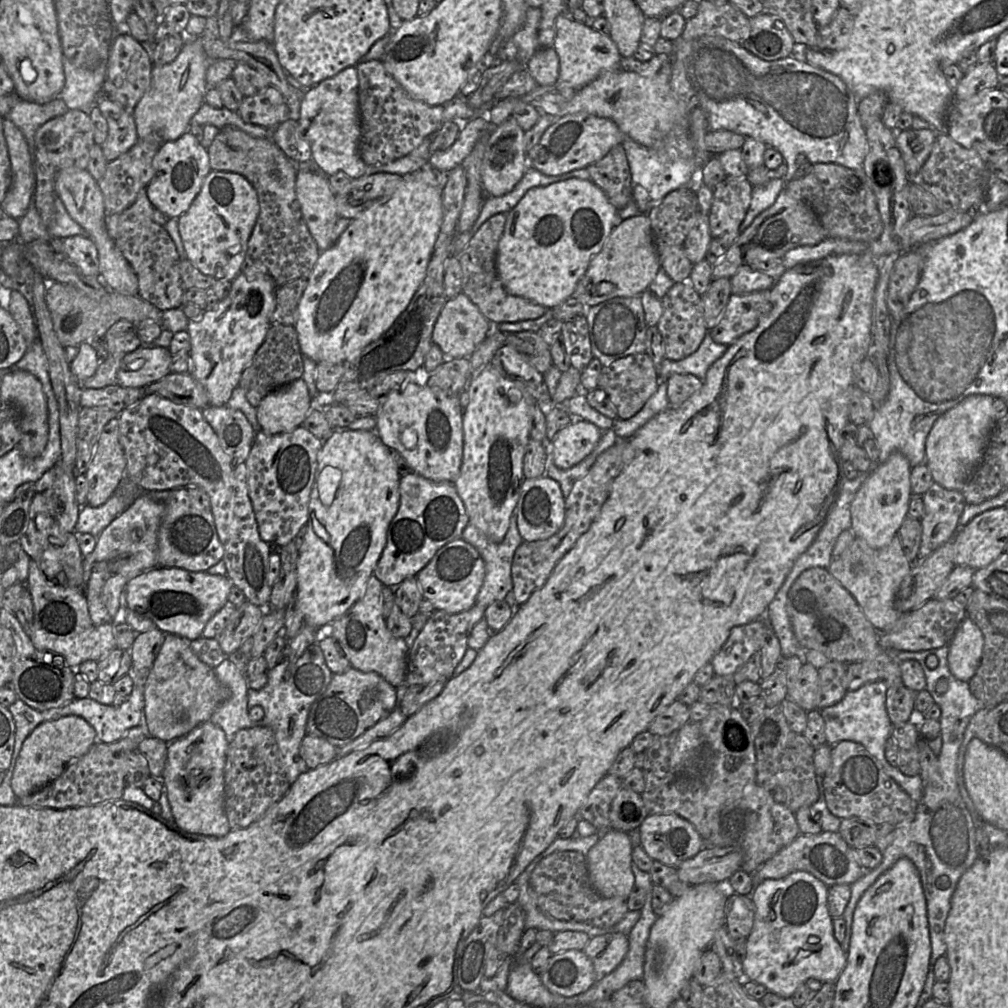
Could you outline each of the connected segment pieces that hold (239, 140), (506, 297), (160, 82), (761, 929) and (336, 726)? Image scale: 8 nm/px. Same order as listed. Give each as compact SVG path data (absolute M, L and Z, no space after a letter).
M226 126L207 149L212 170L244 176L258 195L259 214L248 241L241 273L246 277L268 275L276 287L310 276L320 251L303 218L296 196L297 169L271 137L255 138L243 130Z
M498 213L486 220L472 236L458 257L462 269L464 293L490 323L513 323L541 317L548 309L531 300L509 294L499 277L496 260L500 238L506 222L505 213Z
M214 15L206 18L205 29L199 36L187 37L183 33L184 44L174 61L153 65L150 85L133 112L139 139L159 146L177 140L188 131L192 117L204 103L208 88L216 88L221 81L231 78L237 62L232 59L210 61L203 49L201 37L217 39L218 36L218 20Z
M795 871L788 876L781 879L766 879L754 886L754 890L751 894L751 900L754 904L754 921L751 933L746 938L746 953L744 959L740 963L740 974L743 975L743 979L750 980L755 983L764 985L768 991L773 992L784 998L792 998L796 988L805 983L806 980L814 978L822 983L833 982L838 979L839 975L843 971L847 954L843 951L841 944L836 940L833 930L833 918L828 910L828 886L825 885L818 878L806 871Z
M350 667L344 673L333 674L326 691L310 707L306 733L341 747L386 718L396 707L394 686L375 672L365 673Z

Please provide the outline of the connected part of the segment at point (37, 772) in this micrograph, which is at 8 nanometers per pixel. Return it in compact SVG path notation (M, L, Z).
M68 715L37 726L25 739L11 779L17 799L33 794L57 779L75 759L85 755L97 742L95 729L82 717Z

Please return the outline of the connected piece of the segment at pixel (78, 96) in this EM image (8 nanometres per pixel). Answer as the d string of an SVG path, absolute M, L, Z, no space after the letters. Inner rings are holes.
M62 53L62 65L65 78L59 97L69 110L89 110L96 105L106 79L107 60L101 61L95 68L84 68L73 64Z

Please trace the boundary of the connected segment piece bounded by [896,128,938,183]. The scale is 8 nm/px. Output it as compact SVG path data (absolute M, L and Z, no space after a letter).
M910 128L907 130L898 131L896 137L896 146L899 149L903 161L905 163L905 169L909 176L909 183L910 176L916 174L928 159L933 148L933 143L937 137L937 134L938 133L931 128L927 129Z

